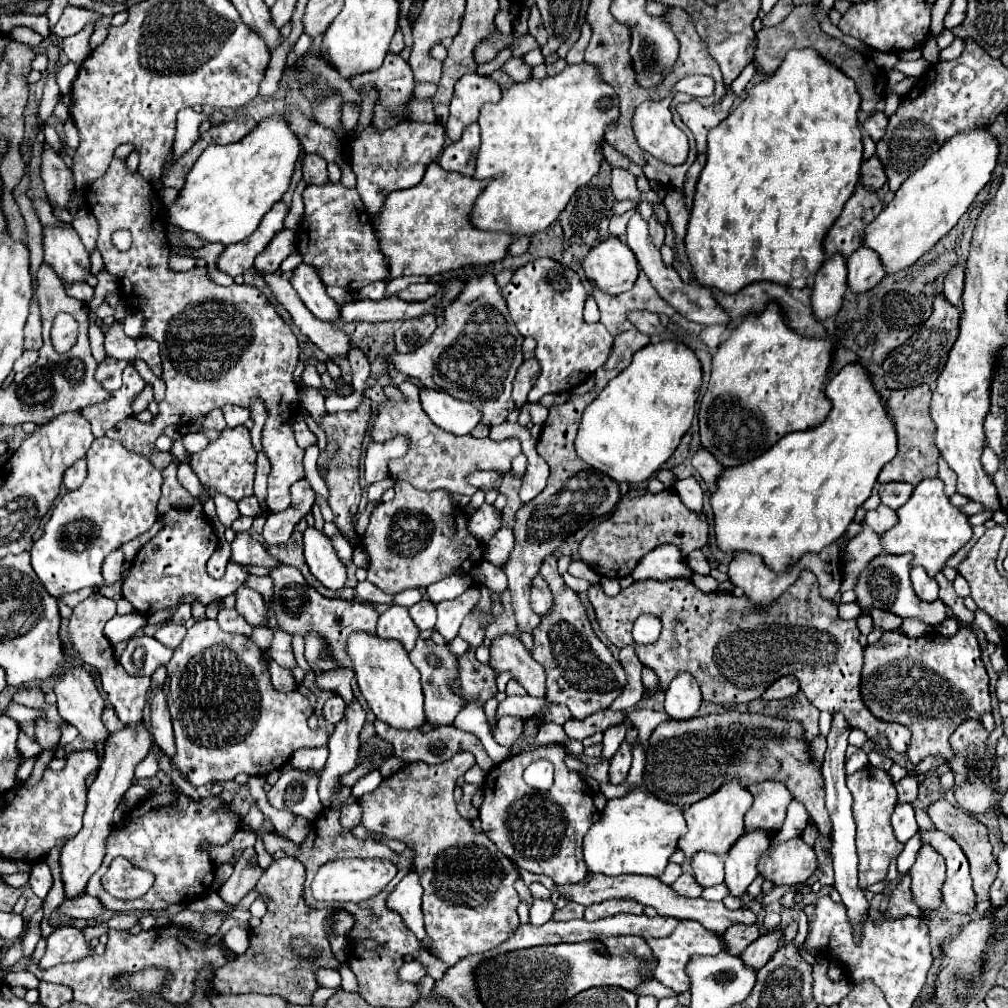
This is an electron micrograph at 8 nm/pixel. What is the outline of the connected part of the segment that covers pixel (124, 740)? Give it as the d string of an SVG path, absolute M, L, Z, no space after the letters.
M145 725L137 727L137 731L125 727L123 731L111 733L109 747L105 747L105 757L99 767L97 779L91 783L87 793L87 811L83 815L83 827L73 837L73 841L69 841L61 851L61 867L63 867L61 877L67 897L77 897L85 889L85 883L91 879L91 875L99 869L105 855L105 839L113 827L113 813L121 803L125 791L133 785L135 767L145 759L149 749L151 749L151 739Z

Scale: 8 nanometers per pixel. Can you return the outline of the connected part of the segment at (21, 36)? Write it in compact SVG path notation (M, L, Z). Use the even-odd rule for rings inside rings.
M15 27L9 35L13 35L13 39L17 39L17 41L25 43L33 48L44 40L40 34L29 27Z

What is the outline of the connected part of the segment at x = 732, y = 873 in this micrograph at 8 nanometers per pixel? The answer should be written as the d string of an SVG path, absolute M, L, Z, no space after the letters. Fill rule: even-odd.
M763 829L749 831L737 839L725 859L725 883L733 897L745 893L745 889L757 877L757 865L761 855L769 849L769 835Z

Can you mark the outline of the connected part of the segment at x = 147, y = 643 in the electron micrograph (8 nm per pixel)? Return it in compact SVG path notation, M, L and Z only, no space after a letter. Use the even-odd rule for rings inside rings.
M139 637L127 643L121 653L121 665L129 675L153 675L159 665L165 665L171 659L173 651L161 645L155 637Z

